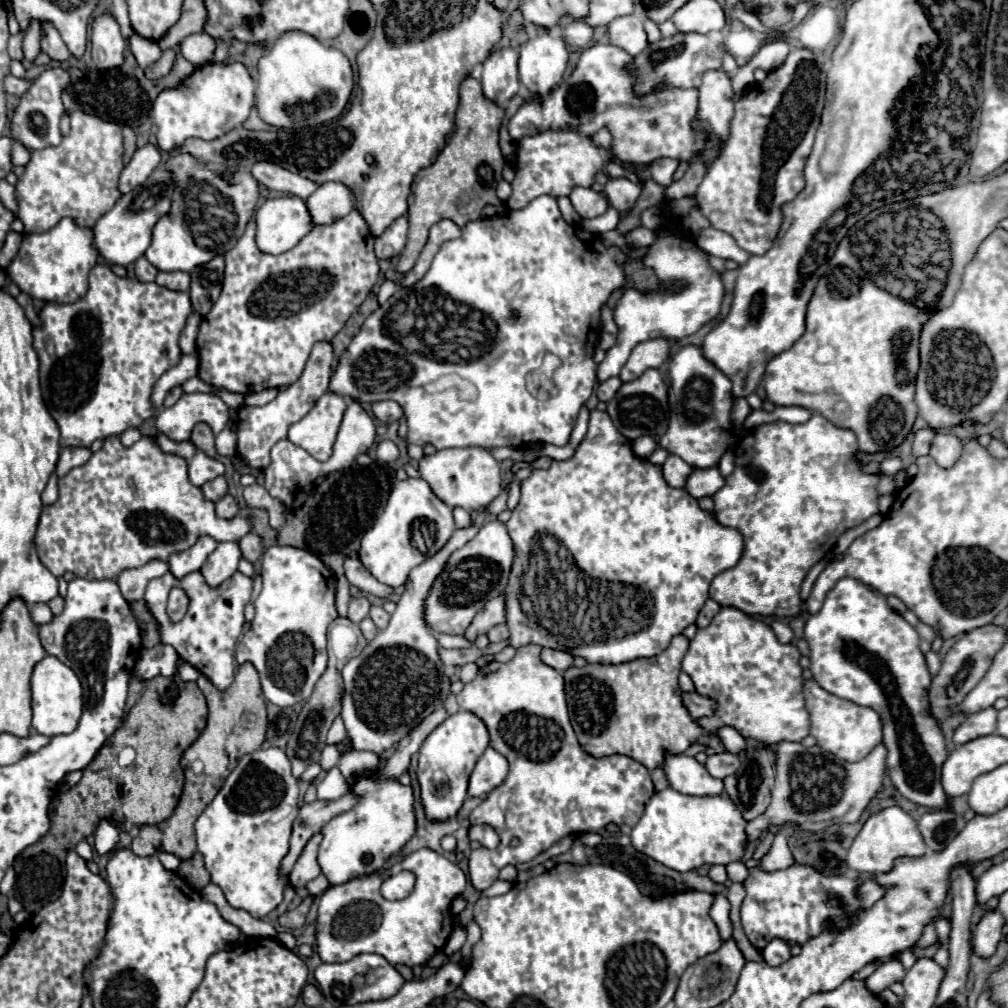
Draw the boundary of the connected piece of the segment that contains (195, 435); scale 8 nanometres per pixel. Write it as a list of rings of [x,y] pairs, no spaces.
[[[204,422],[196,424],[196,428],[194,428],[194,432],[192,432],[192,442],[196,444],[196,448],[198,448],[198,450],[202,450],[204,454],[208,454],[210,458],[214,458],[214,456],[216,456],[216,448],[214,448],[214,434],[212,434],[212,430],[210,430],[210,426],[208,426],[208,424],[204,424]]]

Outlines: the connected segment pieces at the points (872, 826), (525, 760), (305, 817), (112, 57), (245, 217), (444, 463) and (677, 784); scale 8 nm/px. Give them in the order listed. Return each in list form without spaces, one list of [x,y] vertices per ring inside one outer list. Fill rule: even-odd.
[[[890,806],[884,808],[876,814],[872,814],[862,830],[858,832],[858,836],[854,838],[850,850],[848,850],[848,866],[858,870],[858,872],[866,872],[866,874],[878,874],[878,872],[888,872],[888,868],[892,868],[894,860],[898,856],[924,856],[926,854],[926,844],[920,836],[918,824],[916,820],[904,812],[898,806]]]
[[[528,644],[518,648],[516,656],[504,664],[490,662],[488,666],[480,668],[478,676],[456,696],[460,708],[476,714],[486,724],[490,732],[490,746],[510,762],[508,778],[496,790],[492,790],[470,814],[472,824],[490,824],[500,836],[498,848],[478,848],[470,854],[470,882],[480,892],[498,878],[498,872],[504,866],[528,862],[564,836],[598,832],[610,822],[618,826],[634,826],[640,820],[646,802],[654,794],[650,772],[640,762],[620,754],[594,758],[580,748],[568,718],[564,700],[564,678],[554,668],[540,664],[540,650],[542,648],[536,644]],[[512,838],[518,838],[520,844],[510,846]]]
[[[346,792],[340,800],[336,802],[324,802],[324,800],[316,800],[312,804],[304,804],[294,820],[292,826],[292,838],[290,838],[290,850],[284,856],[282,864],[280,864],[280,876],[286,878],[296,862],[296,858],[300,856],[300,852],[304,850],[306,842],[320,832],[320,828],[332,818],[336,816],[336,812],[346,812],[348,808],[352,808],[352,804],[356,804],[356,796],[352,796],[352,792]]]
[[[100,14],[92,20],[92,60],[96,68],[116,68],[124,60],[126,38],[120,34],[120,26],[112,14]]]
[[[192,154],[170,156],[164,162],[164,168],[176,182],[176,188],[172,192],[172,206],[170,212],[164,214],[152,228],[152,242],[146,248],[144,256],[162,272],[190,272],[192,268],[206,264],[214,256],[222,256],[230,248],[234,248],[236,240],[244,234],[246,224],[254,216],[254,208],[260,196],[258,182],[246,170],[234,170],[230,178],[224,178],[208,164],[198,162]],[[192,184],[202,184],[202,198],[182,196],[182,190],[190,188]]]
[[[446,448],[434,454],[424,454],[418,462],[420,478],[424,478],[432,492],[450,508],[464,508],[468,512],[486,508],[502,492],[502,474],[494,456],[484,448]]]
[[[664,754],[662,770],[670,782],[670,786],[682,794],[690,796],[716,796],[724,792],[722,780],[716,780],[708,774],[708,770],[686,754]]]

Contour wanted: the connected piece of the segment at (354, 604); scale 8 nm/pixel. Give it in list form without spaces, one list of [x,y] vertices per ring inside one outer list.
[[[364,596],[352,598],[352,600],[350,600],[350,608],[348,608],[348,618],[350,618],[354,624],[358,624],[360,620],[364,620],[364,618],[368,616],[368,610],[370,610],[370,602],[368,602]]]

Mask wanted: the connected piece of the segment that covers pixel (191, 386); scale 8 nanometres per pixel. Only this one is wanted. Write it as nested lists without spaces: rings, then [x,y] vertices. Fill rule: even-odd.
[[[194,376],[194,378],[190,378],[190,380],[186,380],[186,382],[182,384],[182,390],[184,390],[186,394],[192,394],[192,392],[210,392],[212,386],[206,384],[204,380],[200,380],[198,376]]]

